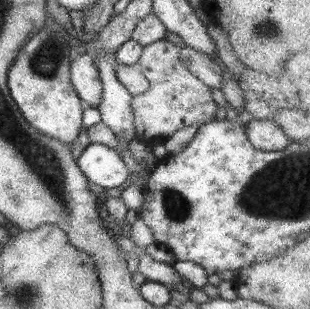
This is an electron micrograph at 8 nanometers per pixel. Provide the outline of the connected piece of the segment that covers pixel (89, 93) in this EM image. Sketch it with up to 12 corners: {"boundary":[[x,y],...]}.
{"boundary":[[73,55],[70,83],[91,108],[101,102],[102,85],[94,59]]}

